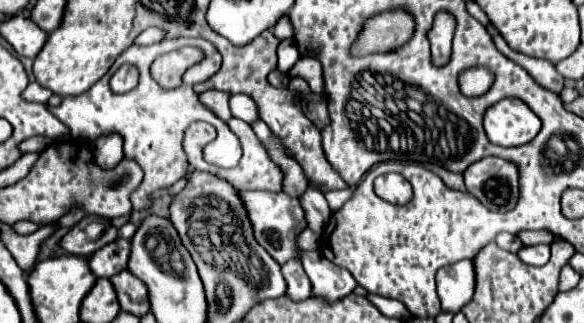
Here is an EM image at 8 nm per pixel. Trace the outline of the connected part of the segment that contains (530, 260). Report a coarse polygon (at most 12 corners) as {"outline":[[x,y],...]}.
{"outline":[[549,244],[521,246],[517,256],[531,266],[549,260]]}

